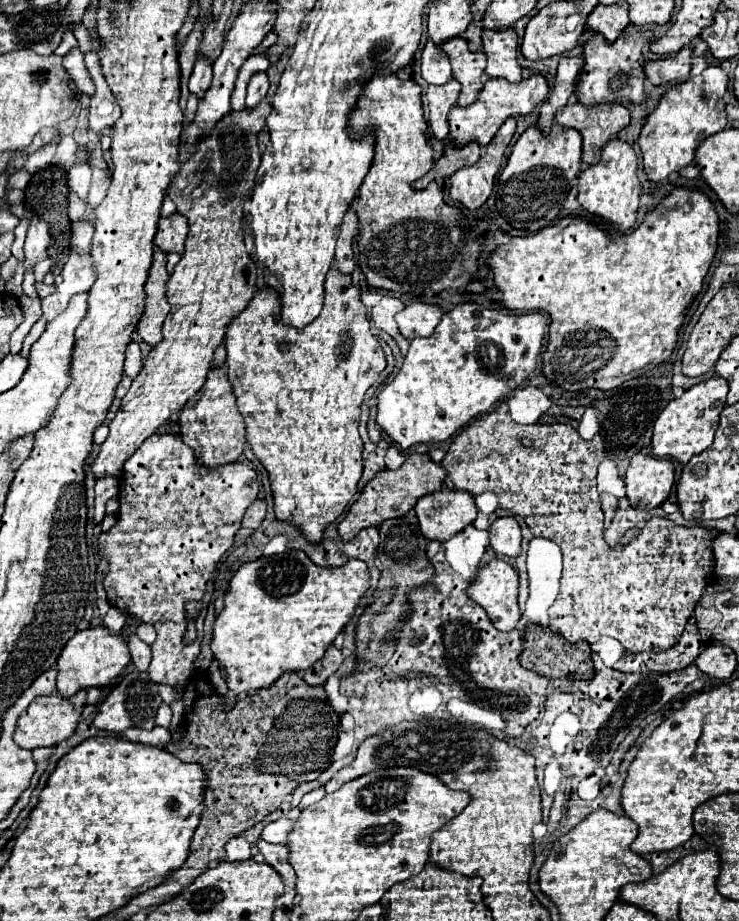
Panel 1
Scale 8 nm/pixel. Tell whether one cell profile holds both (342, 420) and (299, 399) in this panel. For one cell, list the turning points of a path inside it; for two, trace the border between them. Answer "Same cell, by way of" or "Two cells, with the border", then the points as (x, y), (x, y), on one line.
Same cell, by way of (333, 412), (327, 410)

